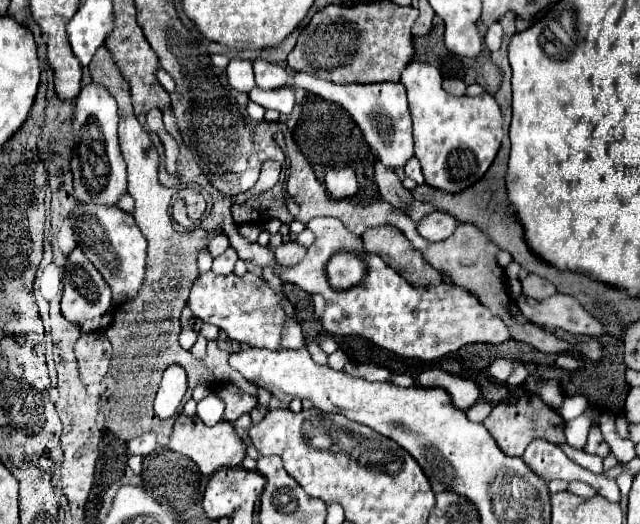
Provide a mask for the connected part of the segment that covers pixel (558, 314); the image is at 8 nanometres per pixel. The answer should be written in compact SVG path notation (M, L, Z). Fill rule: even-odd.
M557 293L535 305L525 303L525 297L521 295L521 299L517 299L517 307L521 309L525 319L529 317L529 321L541 327L559 327L563 331L575 335L589 335L589 337L595 337L595 333L599 335L607 333L607 327L599 323L593 315L589 315L581 307L581 303L577 303L577 299L569 295Z

